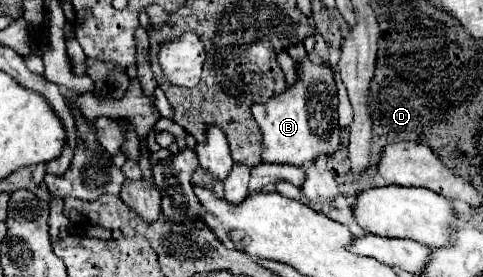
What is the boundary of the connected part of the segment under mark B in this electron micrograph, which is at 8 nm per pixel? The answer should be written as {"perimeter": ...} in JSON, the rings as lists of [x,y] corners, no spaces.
{"perimeter":[[[308,54],[296,62],[298,80],[286,88],[286,92],[278,94],[278,98],[270,98],[270,102],[254,104],[252,114],[260,124],[264,134],[264,150],[262,160],[270,164],[294,164],[304,166],[318,158],[320,154],[332,154],[340,144],[338,130],[338,94],[334,72],[326,62],[316,62]]]}

